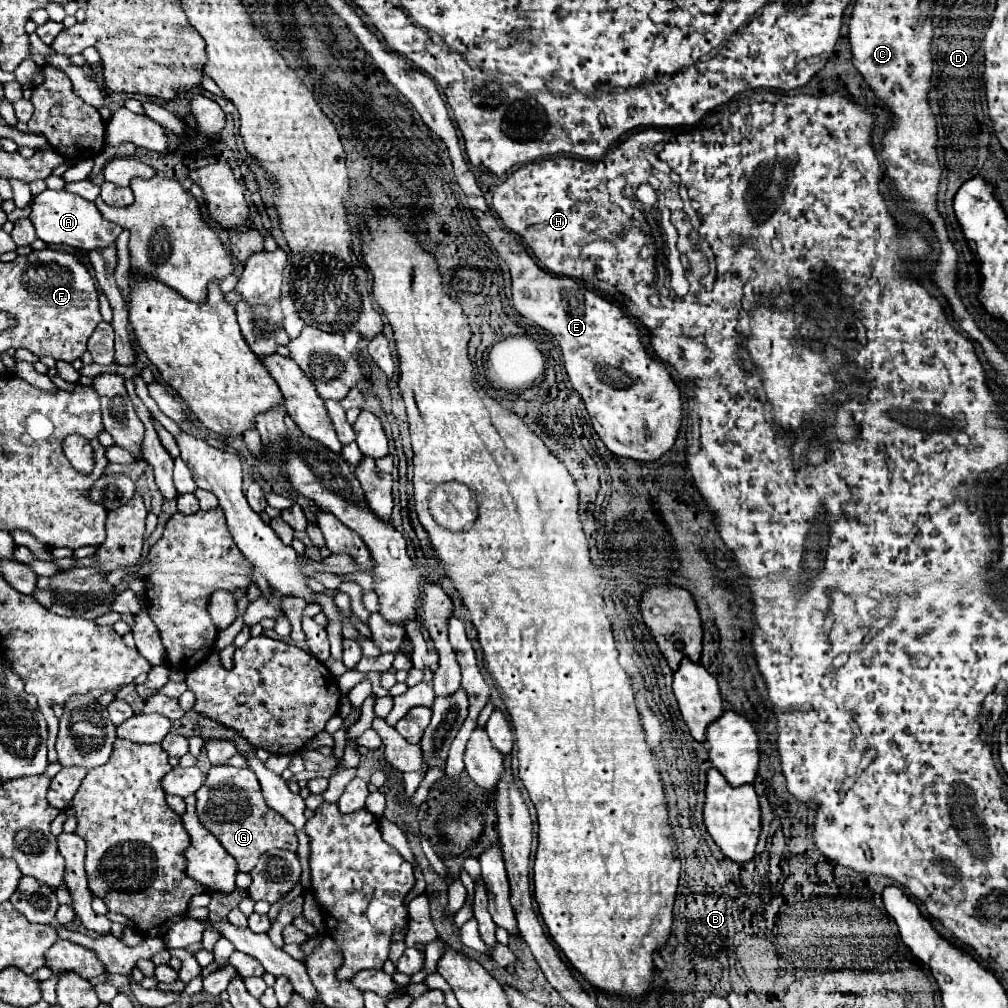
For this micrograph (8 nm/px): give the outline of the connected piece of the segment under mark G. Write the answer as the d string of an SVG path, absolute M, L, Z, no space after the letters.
M211 767L207 773L205 785L195 793L197 797L197 817L205 829L209 829L223 849L237 861L239 871L249 873L259 855L269 849L287 849L295 851L295 827L287 823L277 811L267 807L259 781L251 769L235 767Z

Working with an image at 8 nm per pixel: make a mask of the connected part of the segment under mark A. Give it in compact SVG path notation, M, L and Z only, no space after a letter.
M45 189L39 193L33 201L31 207L31 221L37 231L37 237L45 243L65 243L69 247L81 249L81 251L93 251L93 249L103 249L115 243L115 239L121 235L123 227L115 225L113 221L107 221L101 211L95 207L95 203L71 195L65 189L63 191L51 191Z

